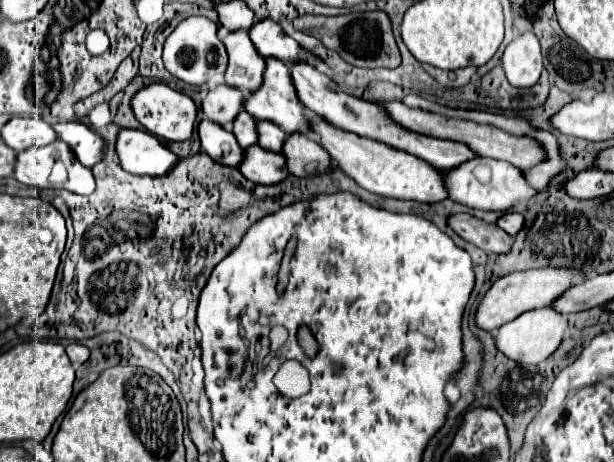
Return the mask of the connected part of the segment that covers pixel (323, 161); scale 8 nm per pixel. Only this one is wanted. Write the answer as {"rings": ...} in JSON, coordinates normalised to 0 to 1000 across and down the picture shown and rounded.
{"rings":[[[476,288],[466,297],[459,335],[466,340],[466,361],[476,379],[511,379],[534,361],[534,331],[502,297],[502,288]]]}

